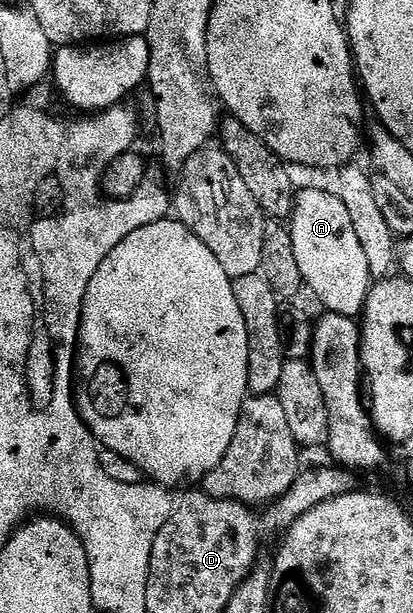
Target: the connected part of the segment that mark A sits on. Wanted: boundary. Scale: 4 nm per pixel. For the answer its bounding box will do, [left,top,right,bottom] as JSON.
[290,185,374,319]

